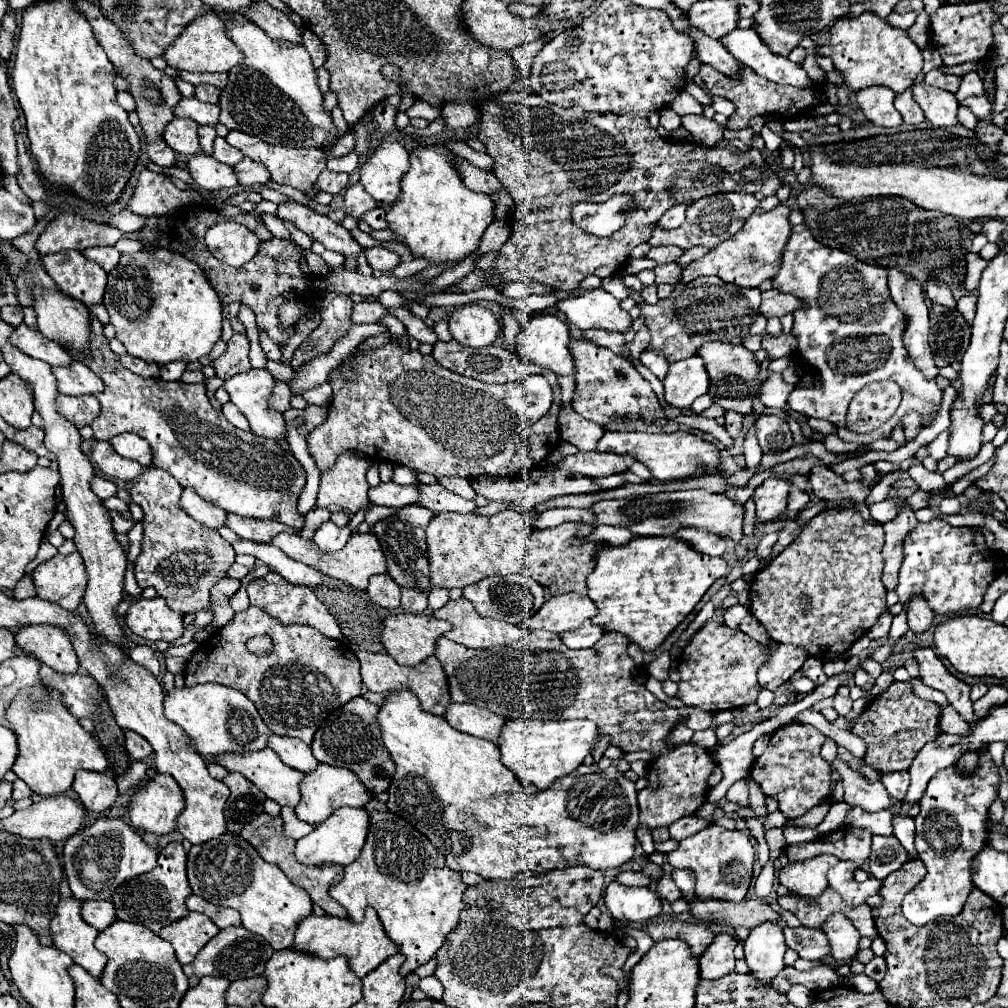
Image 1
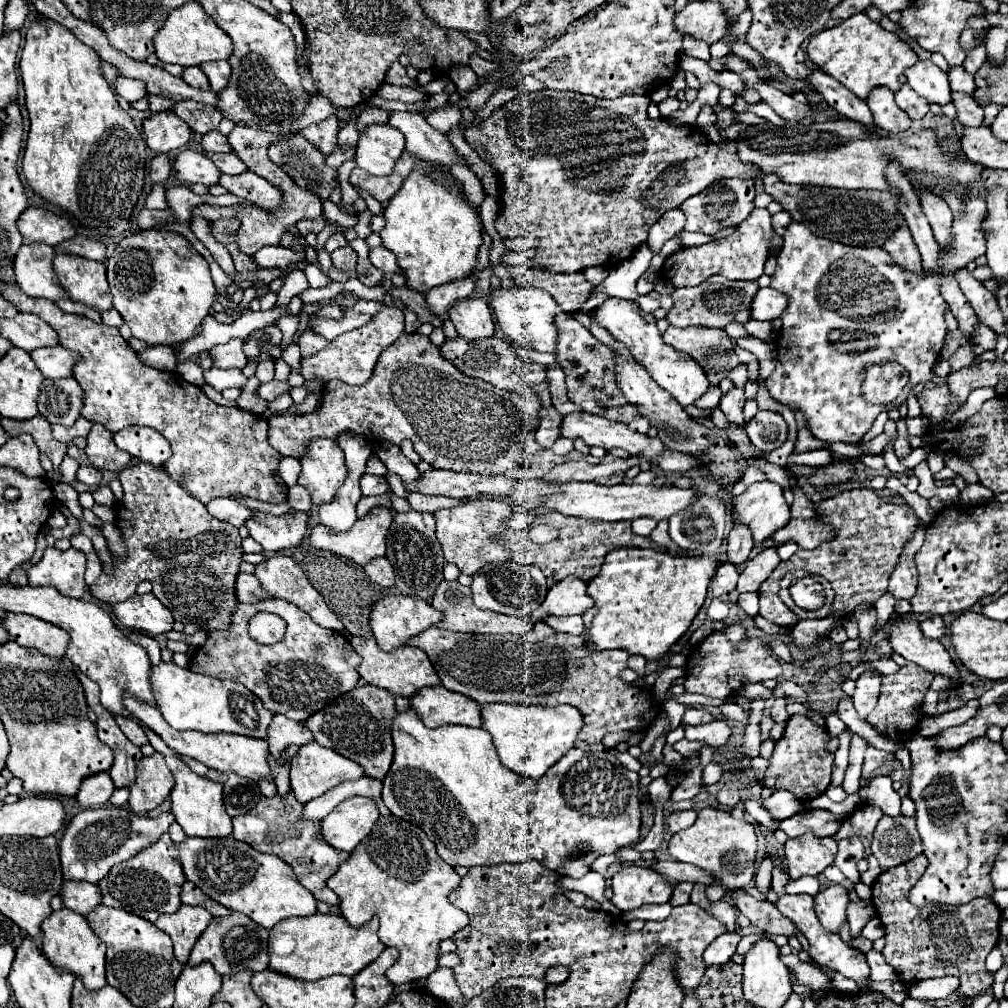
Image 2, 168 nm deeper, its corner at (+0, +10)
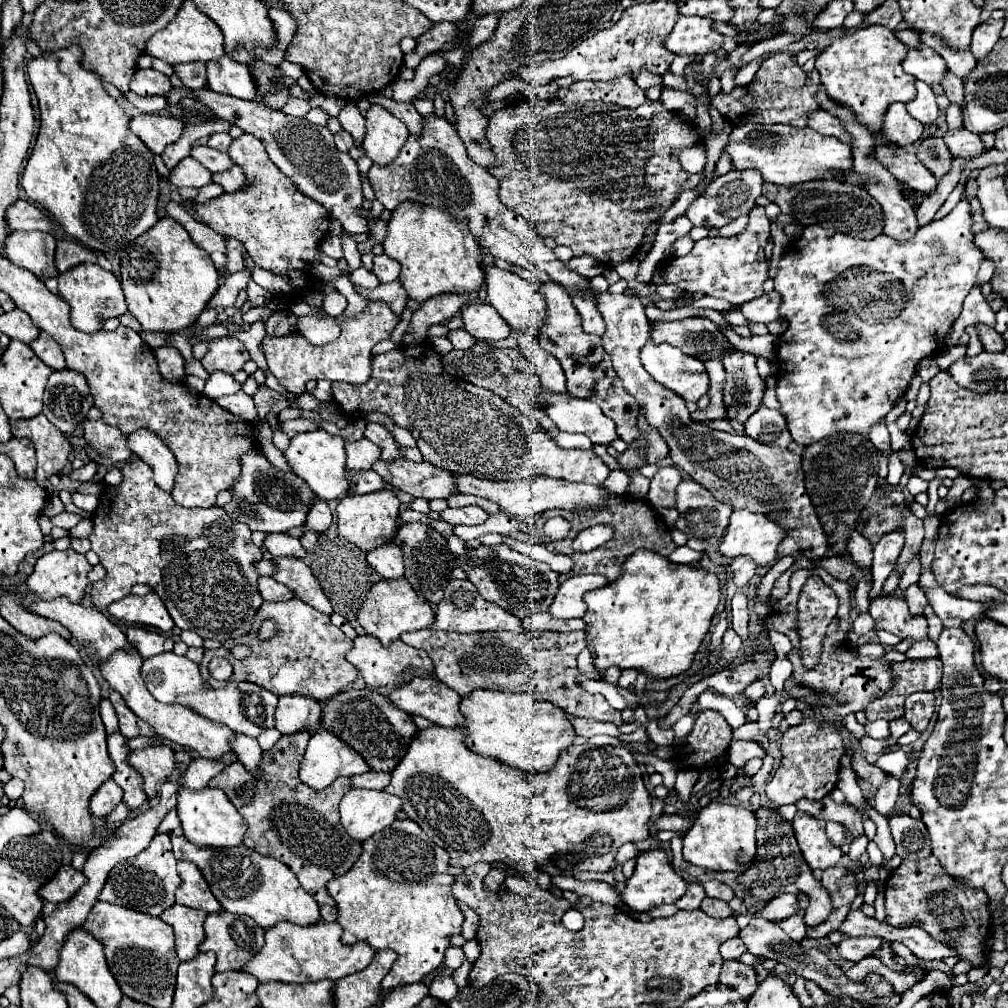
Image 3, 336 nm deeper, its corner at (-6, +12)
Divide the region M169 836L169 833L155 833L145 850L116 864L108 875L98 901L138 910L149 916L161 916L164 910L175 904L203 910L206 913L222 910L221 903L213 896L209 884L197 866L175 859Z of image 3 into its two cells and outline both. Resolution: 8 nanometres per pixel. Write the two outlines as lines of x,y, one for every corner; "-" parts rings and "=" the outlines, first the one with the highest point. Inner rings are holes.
155,833
149,846
137,856
122,861
113,867
98,901
116,904
130,910
138,910
149,916
161,916
167,908
176,904
175,892
182,884
177,873
177,862
169,833
=
178,861
176,867
182,881
175,892
176,904
203,910
206,913
222,910
221,903
213,896
209,884
197,866
187,861

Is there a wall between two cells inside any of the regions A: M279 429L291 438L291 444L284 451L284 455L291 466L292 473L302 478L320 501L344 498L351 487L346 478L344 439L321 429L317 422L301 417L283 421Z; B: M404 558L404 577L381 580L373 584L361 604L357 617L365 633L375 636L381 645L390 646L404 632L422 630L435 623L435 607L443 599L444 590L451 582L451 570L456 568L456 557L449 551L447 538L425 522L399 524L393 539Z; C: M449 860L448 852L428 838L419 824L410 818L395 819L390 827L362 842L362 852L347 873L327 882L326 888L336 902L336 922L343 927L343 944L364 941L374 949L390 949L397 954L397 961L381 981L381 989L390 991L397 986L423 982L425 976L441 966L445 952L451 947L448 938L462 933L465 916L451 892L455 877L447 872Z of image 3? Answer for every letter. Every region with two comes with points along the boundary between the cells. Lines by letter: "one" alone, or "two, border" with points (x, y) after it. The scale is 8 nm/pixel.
A: two, border (320, 429), (302, 431), (291, 438)
B: two, border (404, 576), (404, 579), (412, 588), (434, 608)
C: one

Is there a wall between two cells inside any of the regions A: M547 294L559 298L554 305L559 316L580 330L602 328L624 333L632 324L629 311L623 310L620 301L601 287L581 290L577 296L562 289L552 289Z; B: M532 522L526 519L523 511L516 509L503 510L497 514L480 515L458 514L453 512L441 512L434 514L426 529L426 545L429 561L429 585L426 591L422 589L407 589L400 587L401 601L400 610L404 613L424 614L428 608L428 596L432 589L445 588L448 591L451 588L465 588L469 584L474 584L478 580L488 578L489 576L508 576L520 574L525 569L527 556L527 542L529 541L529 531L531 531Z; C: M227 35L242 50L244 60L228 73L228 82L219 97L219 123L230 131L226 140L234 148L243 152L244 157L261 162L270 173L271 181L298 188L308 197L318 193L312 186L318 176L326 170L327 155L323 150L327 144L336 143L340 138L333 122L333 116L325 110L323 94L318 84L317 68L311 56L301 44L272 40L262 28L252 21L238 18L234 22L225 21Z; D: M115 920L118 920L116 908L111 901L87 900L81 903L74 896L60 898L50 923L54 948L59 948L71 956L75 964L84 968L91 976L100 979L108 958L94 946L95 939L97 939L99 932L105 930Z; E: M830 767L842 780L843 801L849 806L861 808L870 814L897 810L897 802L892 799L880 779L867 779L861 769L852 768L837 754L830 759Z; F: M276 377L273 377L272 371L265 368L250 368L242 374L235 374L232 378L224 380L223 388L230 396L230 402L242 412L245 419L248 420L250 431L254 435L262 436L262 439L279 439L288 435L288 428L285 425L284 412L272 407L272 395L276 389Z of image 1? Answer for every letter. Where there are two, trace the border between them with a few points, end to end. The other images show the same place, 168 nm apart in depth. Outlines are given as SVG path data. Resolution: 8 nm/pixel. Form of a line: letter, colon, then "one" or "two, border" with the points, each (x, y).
A: one
B: one
C: two, border (230, 131), (238, 129), (274, 145), (318, 147), (322, 149)
D: two, border (82, 903), (80, 905), (80, 915), (98, 932)
E: one
F: one

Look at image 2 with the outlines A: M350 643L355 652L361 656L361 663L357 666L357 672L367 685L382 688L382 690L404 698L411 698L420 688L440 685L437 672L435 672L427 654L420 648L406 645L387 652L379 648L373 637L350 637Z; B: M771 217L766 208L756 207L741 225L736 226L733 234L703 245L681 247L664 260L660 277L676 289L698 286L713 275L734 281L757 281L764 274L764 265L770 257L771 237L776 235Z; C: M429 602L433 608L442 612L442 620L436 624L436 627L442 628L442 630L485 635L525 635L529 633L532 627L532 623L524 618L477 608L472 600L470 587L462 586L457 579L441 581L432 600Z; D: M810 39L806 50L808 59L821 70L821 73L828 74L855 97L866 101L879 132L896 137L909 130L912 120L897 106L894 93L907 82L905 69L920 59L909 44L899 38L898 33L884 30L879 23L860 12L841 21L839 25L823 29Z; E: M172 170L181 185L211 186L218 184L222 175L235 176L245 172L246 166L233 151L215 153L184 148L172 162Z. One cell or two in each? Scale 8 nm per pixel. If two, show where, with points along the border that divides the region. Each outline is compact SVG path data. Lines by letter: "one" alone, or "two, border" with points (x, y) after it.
A: one
B: one
C: one
D: two, border (894, 92), (880, 85), (867, 96), (866, 101)
E: two, border (202, 151), (212, 163), (221, 175)

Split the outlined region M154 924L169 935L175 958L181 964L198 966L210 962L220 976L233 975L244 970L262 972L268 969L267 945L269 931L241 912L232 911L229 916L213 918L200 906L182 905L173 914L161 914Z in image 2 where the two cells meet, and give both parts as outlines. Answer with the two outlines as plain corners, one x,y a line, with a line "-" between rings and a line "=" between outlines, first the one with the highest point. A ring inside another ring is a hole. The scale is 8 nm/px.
182,905
173,914
161,914
154,924
169,935
175,958
188,962
193,945
213,920
213,915
200,906
=
232,911
229,916
213,918
193,945
187,965
198,966
210,962
220,976
233,975
244,970
262,972
268,969
267,945
269,931
241,912

